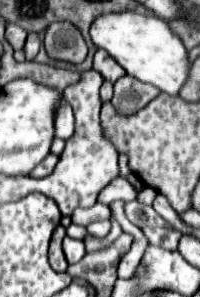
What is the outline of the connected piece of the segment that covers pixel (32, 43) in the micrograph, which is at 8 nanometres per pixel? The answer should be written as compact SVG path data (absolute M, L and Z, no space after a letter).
M28 34L26 46L24 46L26 60L34 60L36 54L38 54L38 50L40 50L40 38L38 38L38 34Z

